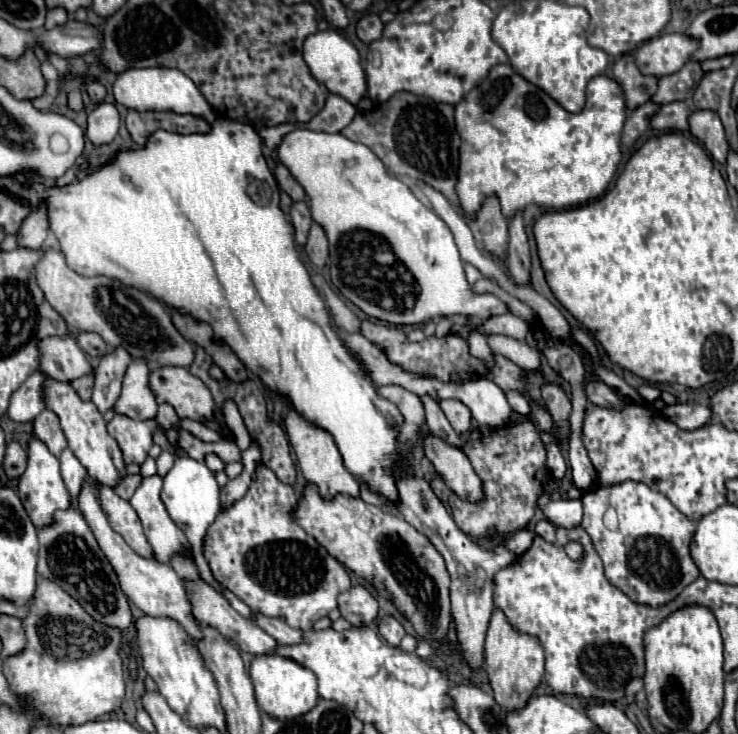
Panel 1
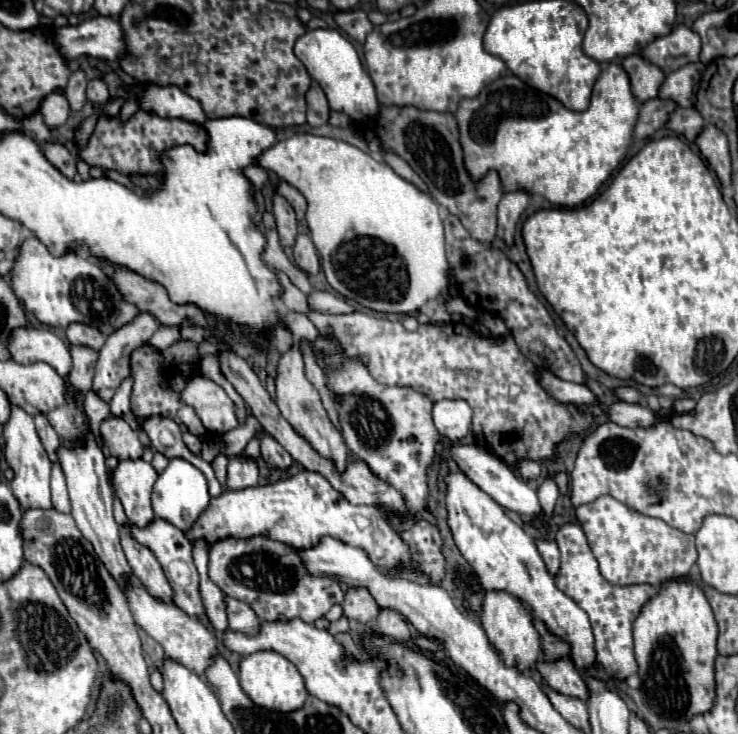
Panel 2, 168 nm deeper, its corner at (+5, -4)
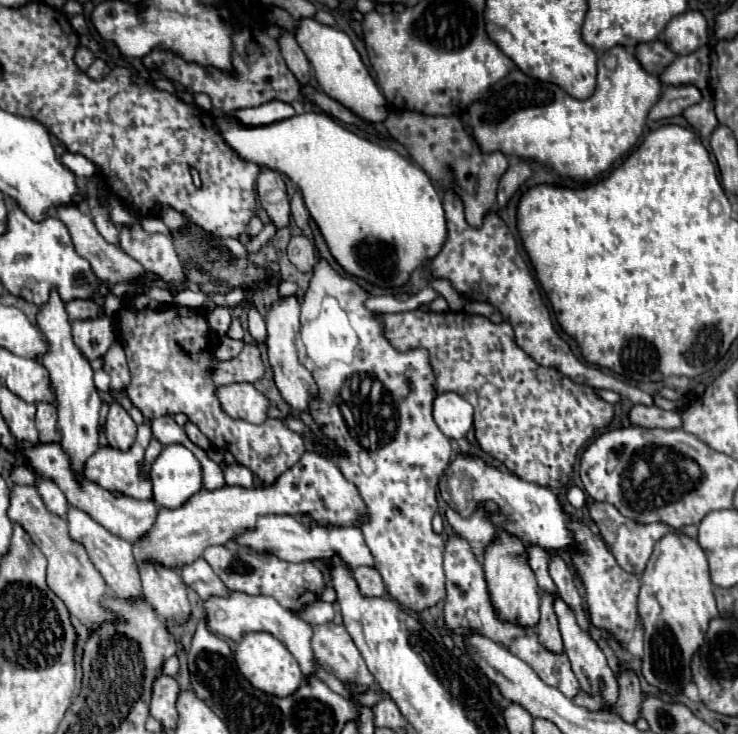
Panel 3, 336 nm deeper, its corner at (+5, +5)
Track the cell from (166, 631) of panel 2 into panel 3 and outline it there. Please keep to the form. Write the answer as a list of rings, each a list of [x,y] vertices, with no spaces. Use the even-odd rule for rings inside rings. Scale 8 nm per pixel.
[[[72,507],[68,511],[68,527],[70,527],[70,537],[74,541],[80,541],[88,555],[90,561],[94,563],[94,567],[102,573],[106,585],[110,587],[110,591],[114,593],[114,597],[124,599],[124,601],[138,601],[142,599],[142,585],[140,585],[140,577],[138,577],[138,567],[136,567],[136,559],[132,555],[132,543],[108,533],[100,523],[96,523],[88,513]]]

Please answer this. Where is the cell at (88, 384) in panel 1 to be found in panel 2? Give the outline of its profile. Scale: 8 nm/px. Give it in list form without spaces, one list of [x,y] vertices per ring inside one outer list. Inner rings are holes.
[[[70,346],[70,356],[72,356],[70,382],[76,390],[86,394],[92,388],[92,378],[94,378],[94,366],[96,366],[98,352],[88,350],[88,346]]]

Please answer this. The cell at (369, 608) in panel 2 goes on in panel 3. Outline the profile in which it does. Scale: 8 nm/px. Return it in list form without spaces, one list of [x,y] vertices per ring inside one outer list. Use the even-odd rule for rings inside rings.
[[[374,567],[354,569],[352,577],[358,583],[360,593],[364,597],[382,597],[382,595],[386,595],[386,587],[382,583],[382,577],[380,577],[380,573]]]

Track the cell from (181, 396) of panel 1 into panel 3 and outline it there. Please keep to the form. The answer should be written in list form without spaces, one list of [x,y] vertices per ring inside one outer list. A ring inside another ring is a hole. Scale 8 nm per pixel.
[[[230,383],[216,389],[216,397],[232,419],[244,419],[248,423],[264,423],[268,401],[254,389],[252,383]]]

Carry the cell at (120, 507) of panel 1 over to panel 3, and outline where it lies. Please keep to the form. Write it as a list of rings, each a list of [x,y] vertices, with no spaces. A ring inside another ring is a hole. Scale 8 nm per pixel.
[[[152,561],[138,563],[138,571],[144,599],[154,607],[154,611],[168,621],[186,621],[190,615],[190,603],[180,573]]]

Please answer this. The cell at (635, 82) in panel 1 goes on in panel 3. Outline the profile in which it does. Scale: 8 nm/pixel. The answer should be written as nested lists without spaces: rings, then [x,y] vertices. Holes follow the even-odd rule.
[[[660,39],[638,45],[634,55],[650,75],[660,75],[674,61],[674,53]]]

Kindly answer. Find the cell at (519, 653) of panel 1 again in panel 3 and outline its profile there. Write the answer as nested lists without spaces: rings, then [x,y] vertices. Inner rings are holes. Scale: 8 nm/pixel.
[[[502,533],[486,549],[482,567],[484,567],[488,593],[490,593],[490,601],[496,611],[496,617],[504,623],[514,623],[520,627],[536,627],[536,621],[540,619],[540,593],[538,593],[536,577],[528,567],[528,561],[524,555],[524,543],[508,533]]]

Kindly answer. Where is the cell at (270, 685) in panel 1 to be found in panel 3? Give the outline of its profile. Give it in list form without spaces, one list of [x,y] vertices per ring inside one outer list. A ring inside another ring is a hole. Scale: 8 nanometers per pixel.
[[[248,633],[244,641],[238,643],[234,651],[234,659],[238,665],[238,671],[260,691],[276,697],[288,697],[292,695],[300,683],[304,681],[304,675],[298,667],[298,661],[292,657],[292,653],[270,633]]]

